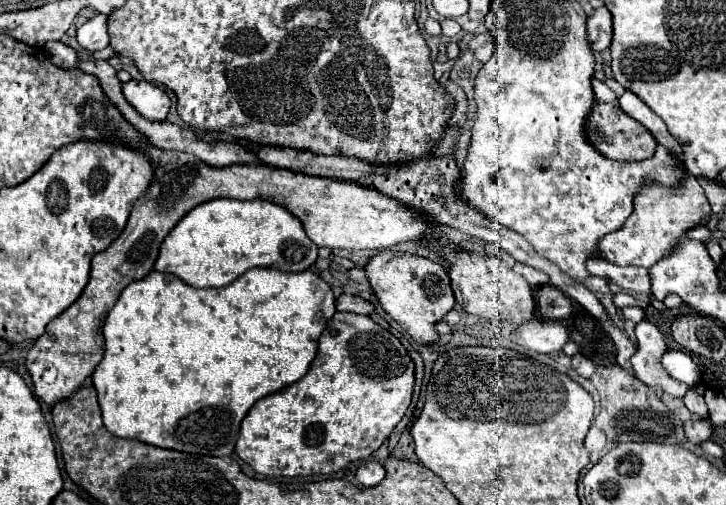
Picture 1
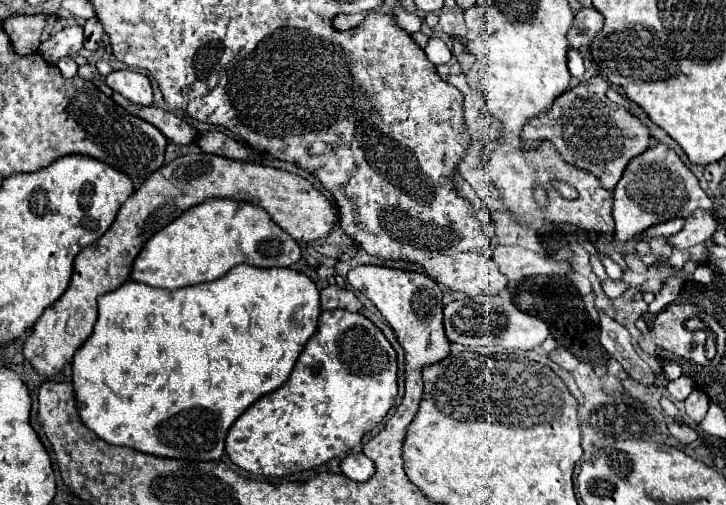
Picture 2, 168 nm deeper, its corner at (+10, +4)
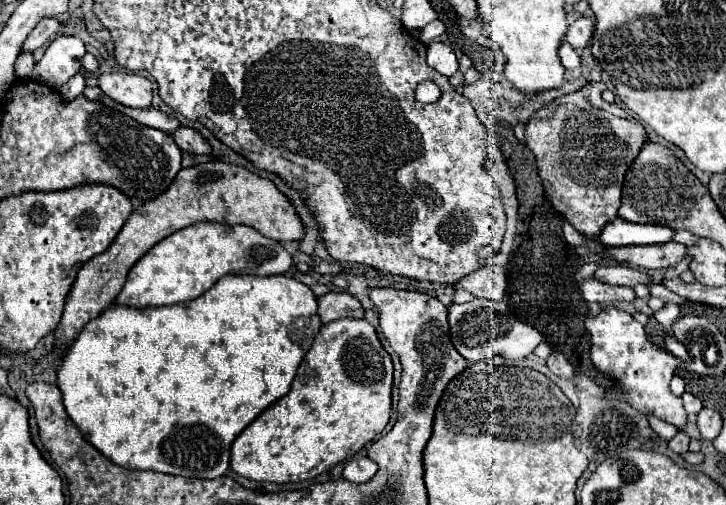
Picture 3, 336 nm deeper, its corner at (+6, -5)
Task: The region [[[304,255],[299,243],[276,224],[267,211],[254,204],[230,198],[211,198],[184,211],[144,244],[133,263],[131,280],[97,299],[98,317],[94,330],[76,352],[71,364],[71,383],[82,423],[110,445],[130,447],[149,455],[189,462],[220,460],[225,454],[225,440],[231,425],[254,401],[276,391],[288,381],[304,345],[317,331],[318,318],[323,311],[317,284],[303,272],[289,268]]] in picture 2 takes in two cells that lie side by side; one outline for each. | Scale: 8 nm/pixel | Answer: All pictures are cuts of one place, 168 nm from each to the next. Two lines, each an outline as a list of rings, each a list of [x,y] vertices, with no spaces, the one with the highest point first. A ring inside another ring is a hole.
[[[211,198],[184,211],[144,244],[133,263],[131,281],[176,290],[219,279],[242,263],[289,268],[304,255],[299,243],[262,207],[230,198]]]
[[[246,263],[230,269],[226,275],[195,286],[165,290],[146,283],[128,280],[118,289],[97,299],[98,317],[92,335],[88,337],[72,361],[72,385],[78,403],[80,420],[100,439],[123,447],[130,447],[158,457],[189,460],[189,462],[217,461],[225,454],[225,440],[236,419],[253,405],[254,401],[282,387],[290,377],[294,364],[304,350],[308,339],[317,331],[317,322],[323,309],[317,284],[306,274],[288,267],[261,268]]]

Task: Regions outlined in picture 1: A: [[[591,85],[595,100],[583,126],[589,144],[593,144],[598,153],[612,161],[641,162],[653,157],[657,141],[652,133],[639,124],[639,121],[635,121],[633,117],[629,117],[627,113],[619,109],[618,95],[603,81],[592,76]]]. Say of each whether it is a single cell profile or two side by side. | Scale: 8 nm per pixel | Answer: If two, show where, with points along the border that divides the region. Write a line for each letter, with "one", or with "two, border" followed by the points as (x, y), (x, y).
A: two, border (595, 100), (610, 101), (618, 106)

